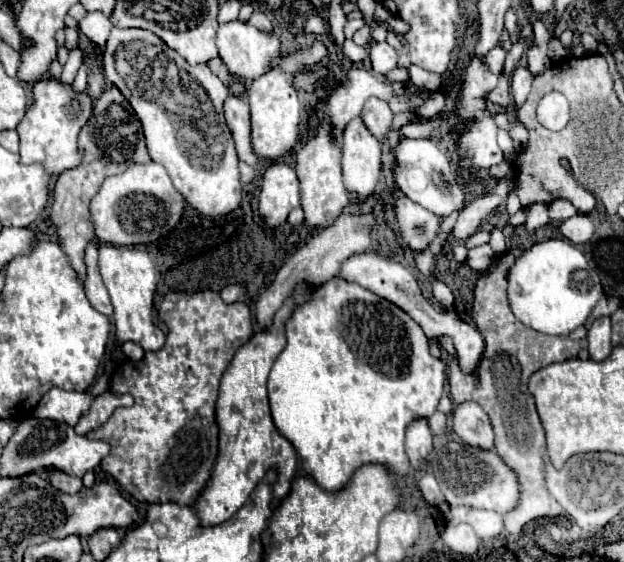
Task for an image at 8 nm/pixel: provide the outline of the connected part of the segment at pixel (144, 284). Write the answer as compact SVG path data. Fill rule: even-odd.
M102 244L98 248L98 266L102 274L102 282L112 298L114 304L114 322L116 322L116 336L120 342L136 342L144 348L144 352L160 350L166 342L164 332L154 326L153 300L160 272L156 270L154 262L150 260L150 254L144 250L146 245L114 246L114 244Z

